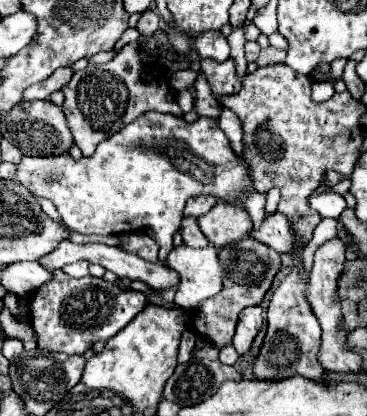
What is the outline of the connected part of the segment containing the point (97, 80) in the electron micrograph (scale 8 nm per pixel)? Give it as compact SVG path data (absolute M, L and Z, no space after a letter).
M130 42L110 62L98 66L90 64L84 70L74 72L72 80L62 88L66 98L62 110L72 130L74 144L82 150L84 156L90 156L96 146L108 138L108 134L102 130L124 128L144 112L156 110L182 116L182 110L176 102L176 90L170 86L168 76L163 76L163 72L158 69L144 68L138 52L138 42Z

